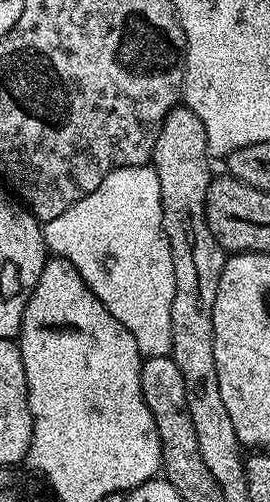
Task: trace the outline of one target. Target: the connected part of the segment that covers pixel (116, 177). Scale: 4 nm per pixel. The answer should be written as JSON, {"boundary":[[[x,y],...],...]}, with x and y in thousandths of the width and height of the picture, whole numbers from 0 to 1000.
{"boundary":[[[559,329],[411,339],[348,382],[304,390],[289,406],[259,406],[230,430],[200,430],[200,438],[159,444],[156,456],[167,492],[204,512],[259,518],[259,526],[289,534],[348,590],[393,606],[407,629],[496,669],[533,713],[633,707],[630,606],[644,606],[644,526],[600,446],[600,382],[585,349]]]}

